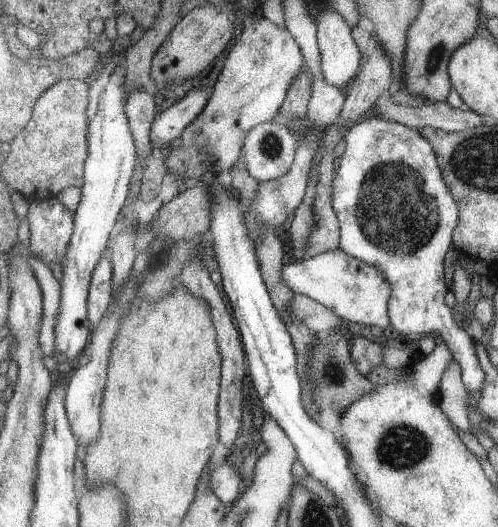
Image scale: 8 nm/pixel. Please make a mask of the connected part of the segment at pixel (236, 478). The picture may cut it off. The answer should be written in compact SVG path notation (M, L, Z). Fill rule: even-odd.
M228 463L219 466L211 476L211 489L228 507L232 507L245 492L247 481L241 471Z

